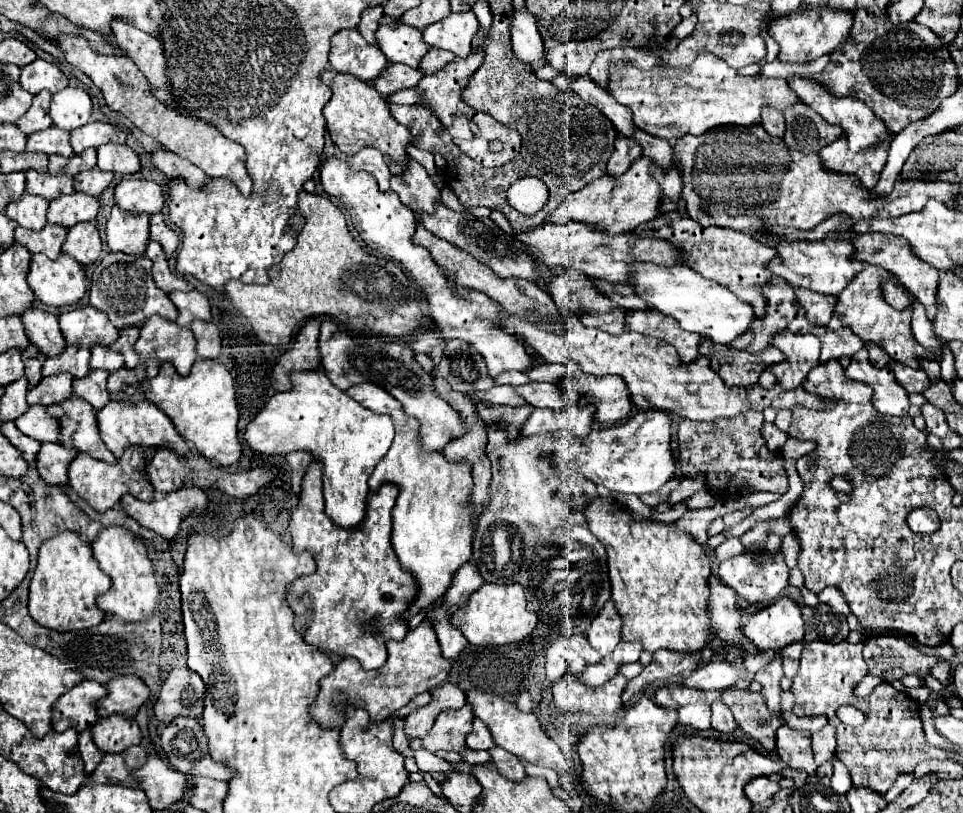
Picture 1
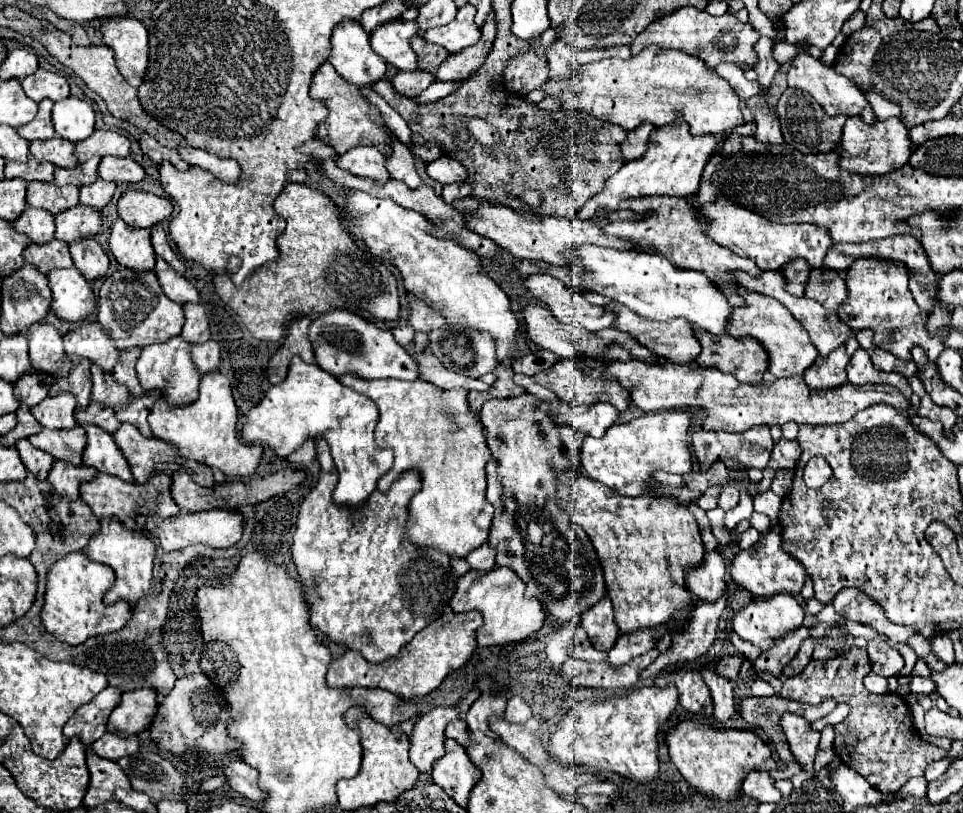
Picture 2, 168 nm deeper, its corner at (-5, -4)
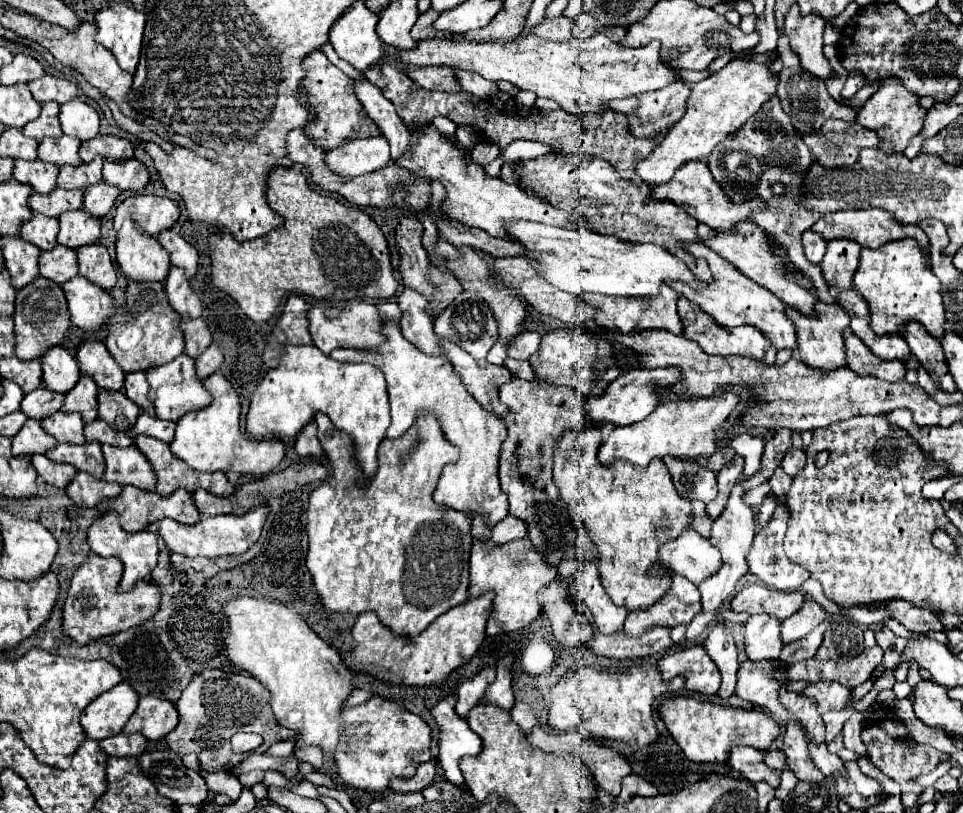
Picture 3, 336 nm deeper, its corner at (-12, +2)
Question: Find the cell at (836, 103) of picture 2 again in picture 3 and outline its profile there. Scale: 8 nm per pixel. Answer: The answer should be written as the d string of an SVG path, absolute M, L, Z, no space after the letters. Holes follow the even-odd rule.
M793 5L785 17L783 31L789 37L791 49L799 55L801 67L819 79L835 75L829 59L823 53L823 31L825 21L819 15L801 15L799 7Z

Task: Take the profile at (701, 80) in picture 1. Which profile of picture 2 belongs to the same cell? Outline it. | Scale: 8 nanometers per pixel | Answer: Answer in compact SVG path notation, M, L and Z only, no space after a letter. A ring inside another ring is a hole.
M650 45L628 61L600 59L586 65L574 63L574 71L576 75L568 81L548 79L542 85L544 93L560 99L566 111L582 109L594 113L594 117L620 125L624 131L632 131L640 123L662 127L684 117L690 123L692 135L724 135L744 123L740 99L730 83L718 77L700 59L676 49L658 49L658 45Z

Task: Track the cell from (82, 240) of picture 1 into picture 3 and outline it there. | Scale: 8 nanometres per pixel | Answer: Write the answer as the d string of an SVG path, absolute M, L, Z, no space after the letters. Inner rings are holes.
M93 243L93 245L83 245L77 247L77 261L79 261L79 275L87 277L91 283L103 287L103 289L111 289L117 281L117 271L115 271L115 263L111 261L109 249L101 243Z

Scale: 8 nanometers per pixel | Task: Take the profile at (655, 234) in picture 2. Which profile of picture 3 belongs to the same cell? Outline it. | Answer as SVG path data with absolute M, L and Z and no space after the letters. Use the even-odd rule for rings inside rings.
M543 155L519 163L517 173L523 187L531 189L537 197L549 201L553 207L567 211L573 209L577 215L587 217L597 233L615 233L619 239L631 243L657 243L665 249L677 249L685 243L705 243L715 235L713 229L685 215L685 211L677 209L669 199L651 199L651 187L647 183L641 183L641 179L615 177L615 169L603 159L585 159L577 155ZM657 223L663 225L663 229L657 229Z

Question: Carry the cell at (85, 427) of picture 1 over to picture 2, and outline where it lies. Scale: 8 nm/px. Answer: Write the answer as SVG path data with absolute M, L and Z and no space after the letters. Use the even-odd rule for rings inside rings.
M84 425L84 429L88 435L88 445L84 451L84 465L94 467L100 473L120 477L122 481L134 483L130 465L128 465L124 453L118 449L112 435L94 425Z

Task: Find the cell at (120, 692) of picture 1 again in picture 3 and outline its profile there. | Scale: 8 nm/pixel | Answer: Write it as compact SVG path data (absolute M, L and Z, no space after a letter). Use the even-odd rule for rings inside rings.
M155 695L139 697L139 707L123 727L123 733L143 733L147 739L161 739L177 725L177 709L171 701Z

